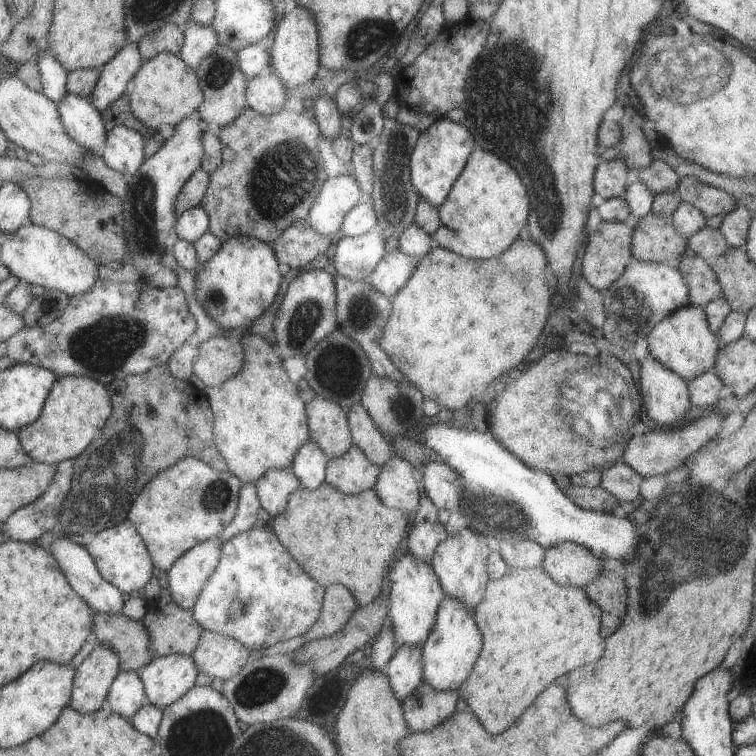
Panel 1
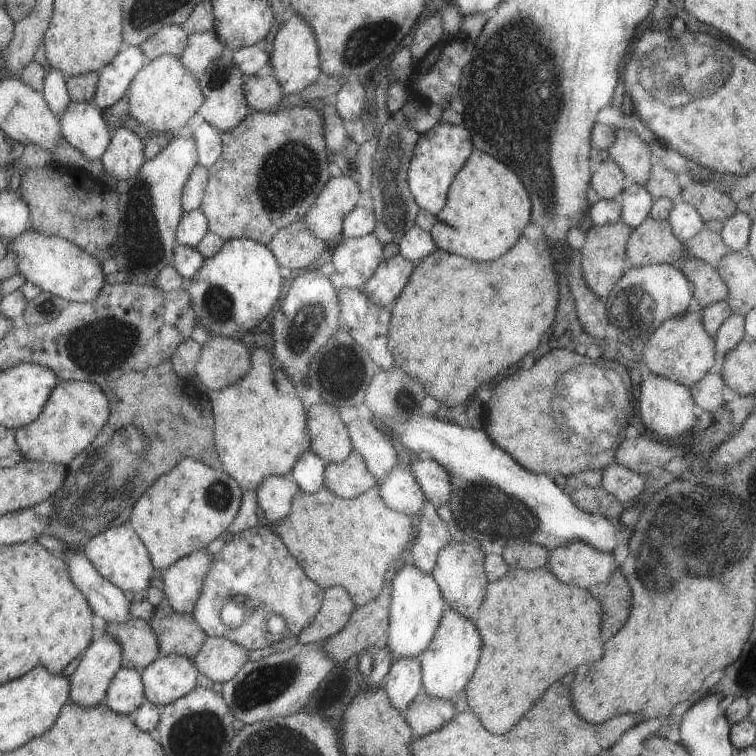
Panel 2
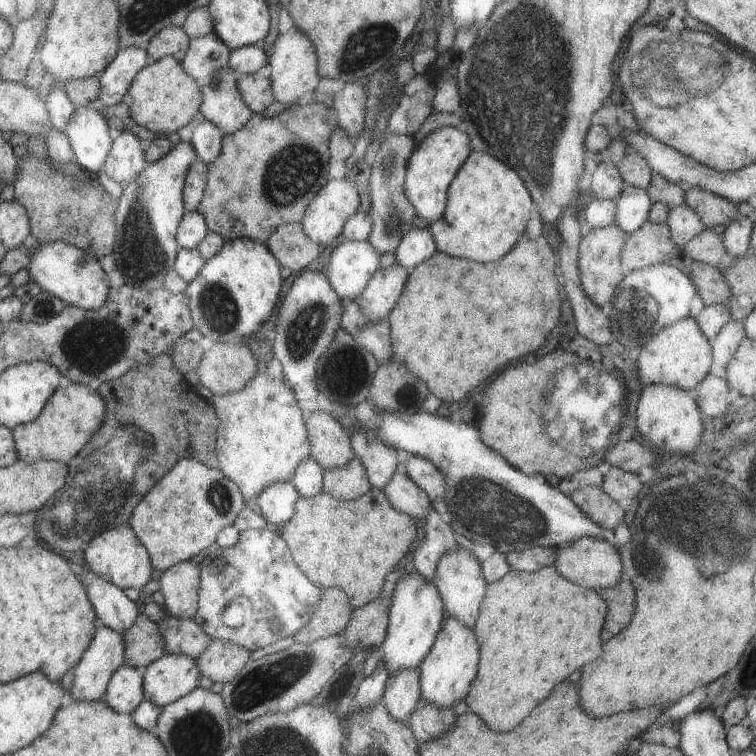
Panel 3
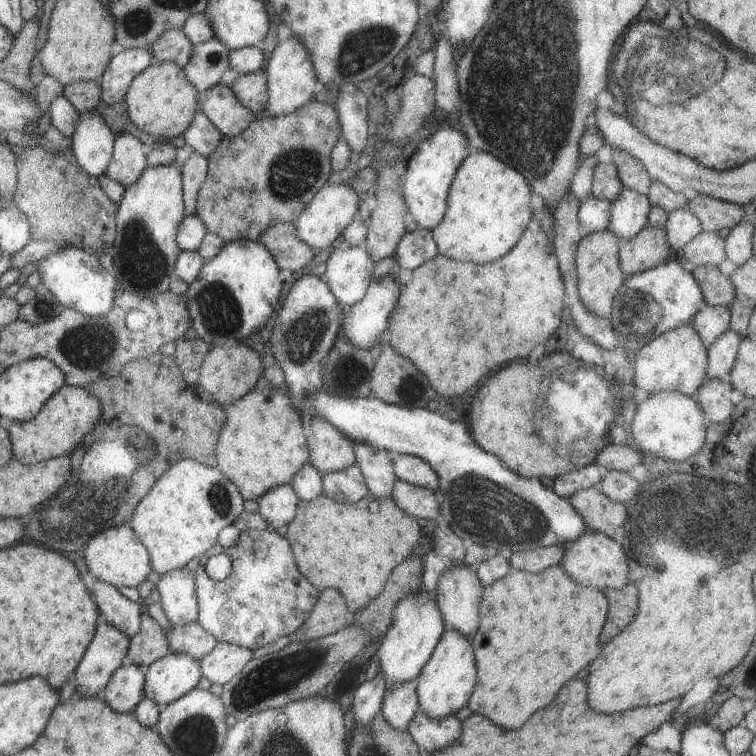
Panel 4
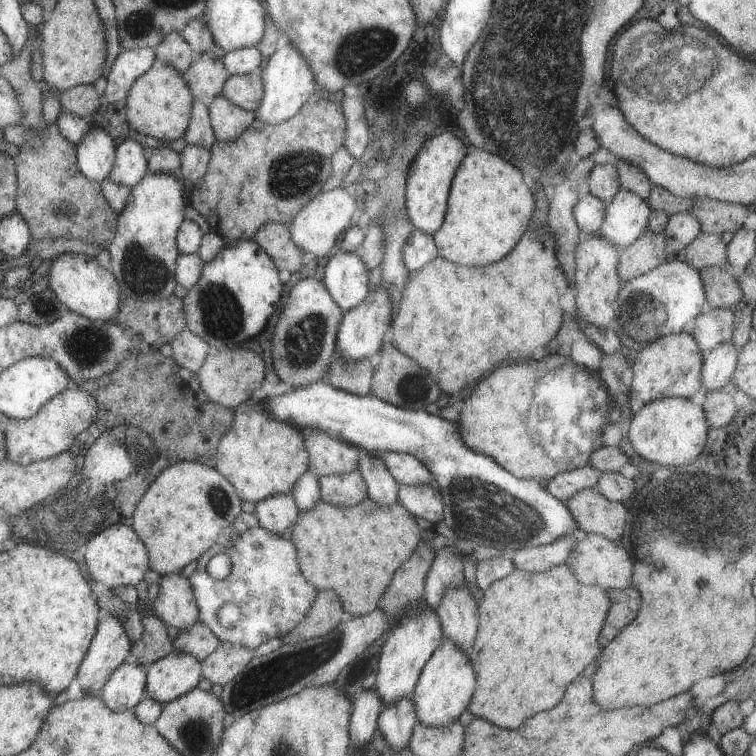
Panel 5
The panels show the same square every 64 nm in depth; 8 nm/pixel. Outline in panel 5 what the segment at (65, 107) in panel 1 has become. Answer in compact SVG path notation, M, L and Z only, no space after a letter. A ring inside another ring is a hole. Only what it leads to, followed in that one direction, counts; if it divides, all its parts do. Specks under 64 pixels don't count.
M91 128L89 134L85 134L83 142L77 146L79 174L87 182L103 184L105 180L109 180L113 160L115 160L115 144L111 142L111 138L105 132Z

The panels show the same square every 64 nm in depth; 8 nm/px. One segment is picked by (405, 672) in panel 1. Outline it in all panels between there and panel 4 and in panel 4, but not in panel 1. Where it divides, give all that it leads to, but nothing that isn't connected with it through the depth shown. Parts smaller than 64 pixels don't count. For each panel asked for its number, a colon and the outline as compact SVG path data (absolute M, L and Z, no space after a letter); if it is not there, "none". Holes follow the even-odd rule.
2: M419 658L391 664L383 682L383 692L391 708L397 710L399 714L405 714L405 710L411 708L411 702L415 702L415 696L421 694Z
3: M407 670L387 678L381 702L393 720L405 724L409 714L419 706L419 700L419 670Z
4: M411 680L409 684L387 692L381 702L379 714L387 722L387 726L393 728L397 734L407 734L411 720L421 710L415 688L417 688L417 680Z

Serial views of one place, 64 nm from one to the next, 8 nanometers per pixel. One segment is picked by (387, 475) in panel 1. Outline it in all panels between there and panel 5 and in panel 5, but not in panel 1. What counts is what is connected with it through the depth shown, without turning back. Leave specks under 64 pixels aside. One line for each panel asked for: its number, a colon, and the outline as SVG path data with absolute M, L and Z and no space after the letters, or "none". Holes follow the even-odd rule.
2: M399 462L395 464L393 472L387 474L387 478L383 478L383 482L379 484L379 494L387 508L403 512L411 518L417 518L423 504L427 502L423 490L415 482L411 470L407 470L407 466L403 466Z
3: M395 472L387 488L383 488L383 492L391 508L415 520L427 518L427 514L431 512L431 498L427 496L427 492L415 486L415 482L411 482L405 474Z
4: M397 480L391 492L391 498L409 516L415 516L427 522L437 522L437 518L441 516L439 512L441 504L435 500L433 490L429 488L419 488L419 486Z
5: M429 484L399 486L397 500L399 500L399 506L407 514L411 514L413 518L427 520L435 528L437 526L441 528L441 522L443 522L443 500L441 500L441 494L433 486L429 486Z

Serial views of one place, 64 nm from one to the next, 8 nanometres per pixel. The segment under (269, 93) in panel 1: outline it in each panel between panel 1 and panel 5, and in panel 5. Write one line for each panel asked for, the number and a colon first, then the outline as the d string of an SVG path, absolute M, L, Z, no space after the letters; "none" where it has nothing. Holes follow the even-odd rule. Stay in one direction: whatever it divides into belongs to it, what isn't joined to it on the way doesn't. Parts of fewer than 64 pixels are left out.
2: M249 76L243 82L243 96L247 100L247 106L251 112L261 112L261 114L271 114L271 110L279 104L283 98L283 92L279 84L275 82L273 76Z
3: M257 74L239 76L237 92L239 92L243 104L253 114L263 114L263 110L273 104L273 94L271 94L269 78L263 78L263 76L257 76Z
4: M253 72L245 76L233 78L227 86L223 86L231 92L235 102L239 102L249 112L261 112L265 102L265 78L263 72Z
5: M257 74L229 76L223 82L223 90L221 90L221 98L225 98L227 104L233 104L235 108L241 108L245 112L255 110L255 106L261 100L261 94L263 94L263 86Z

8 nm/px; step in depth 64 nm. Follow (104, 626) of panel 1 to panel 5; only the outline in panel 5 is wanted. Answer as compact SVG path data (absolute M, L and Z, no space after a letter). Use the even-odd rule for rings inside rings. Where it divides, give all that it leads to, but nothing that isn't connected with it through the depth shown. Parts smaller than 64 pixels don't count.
M151 614L141 618L143 634L131 644L131 650L125 658L125 664L135 664L139 668L149 668L155 660L173 652L173 640L167 636L167 628Z

